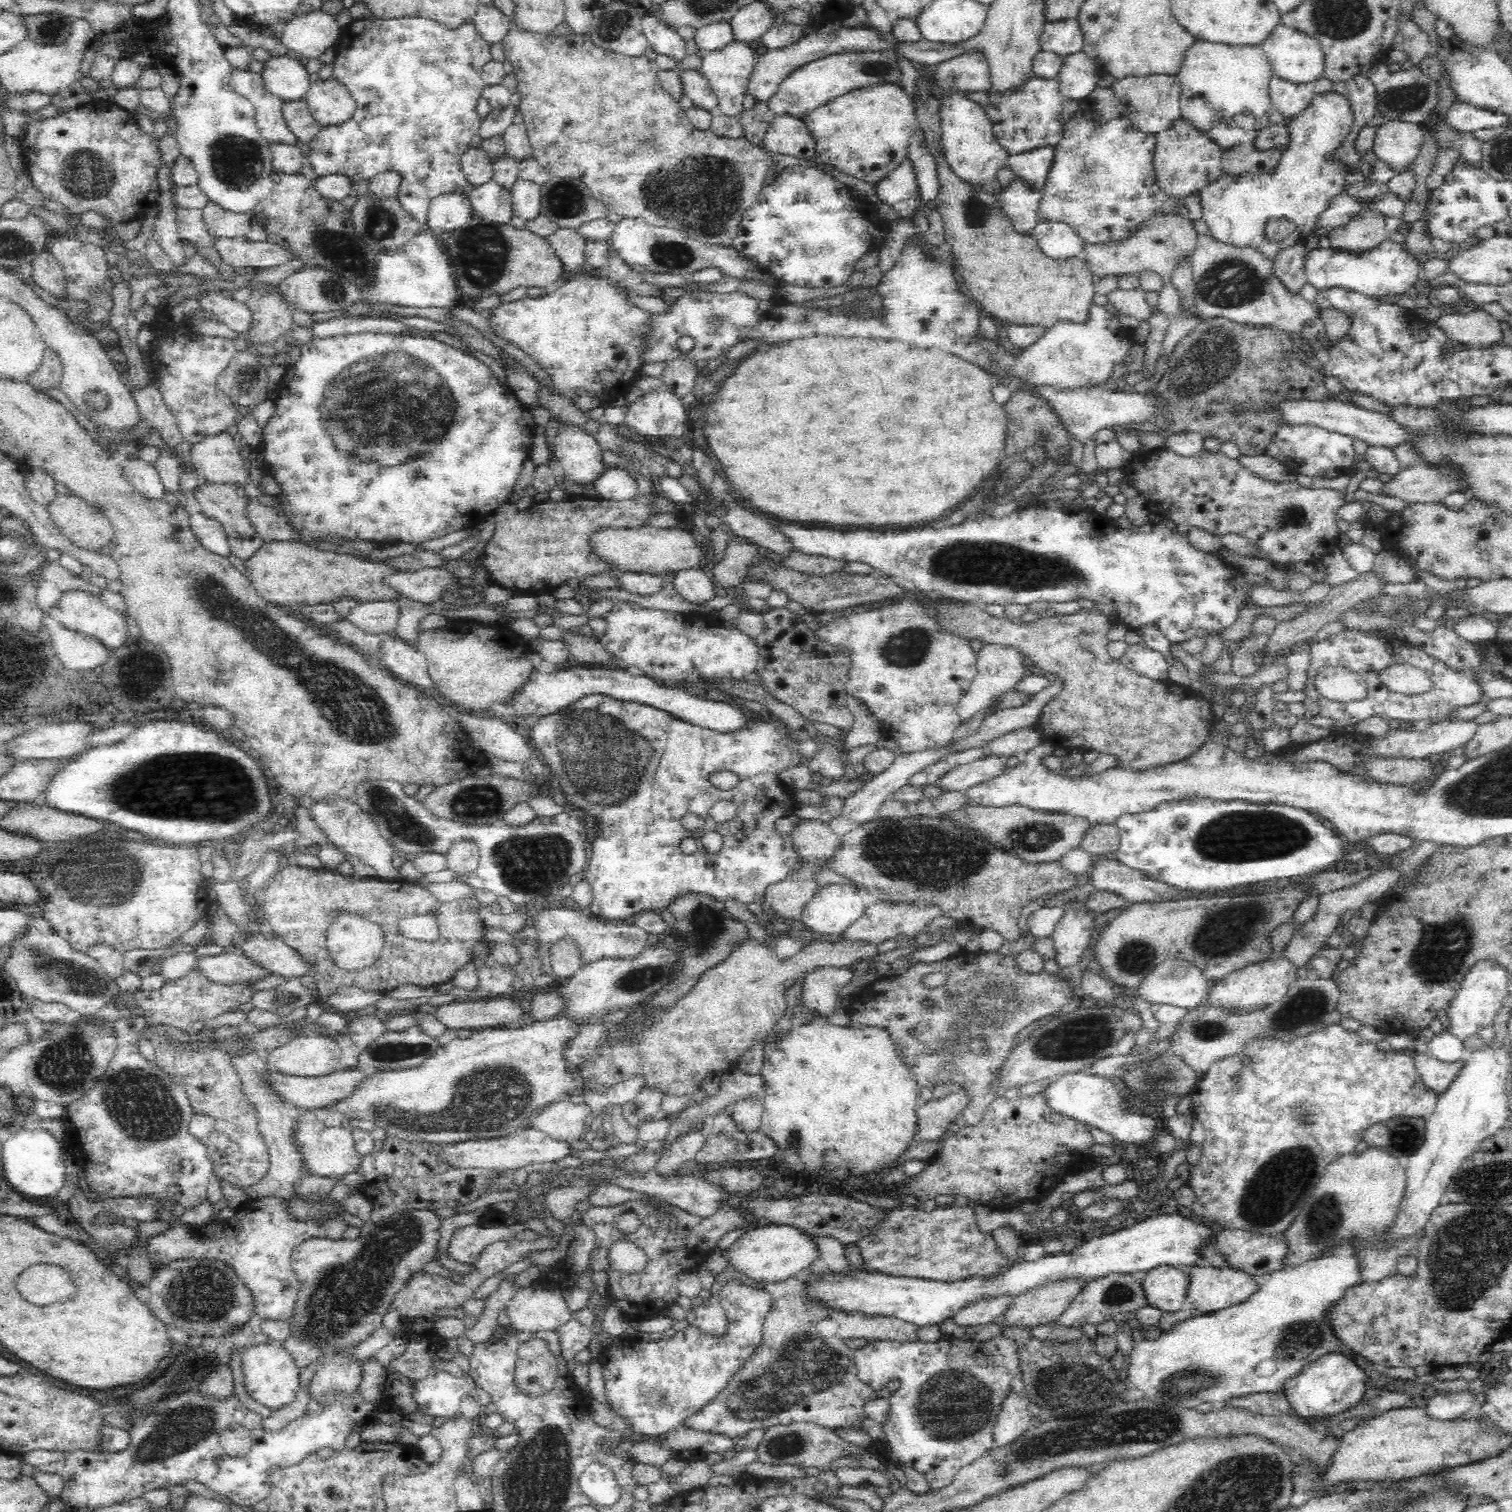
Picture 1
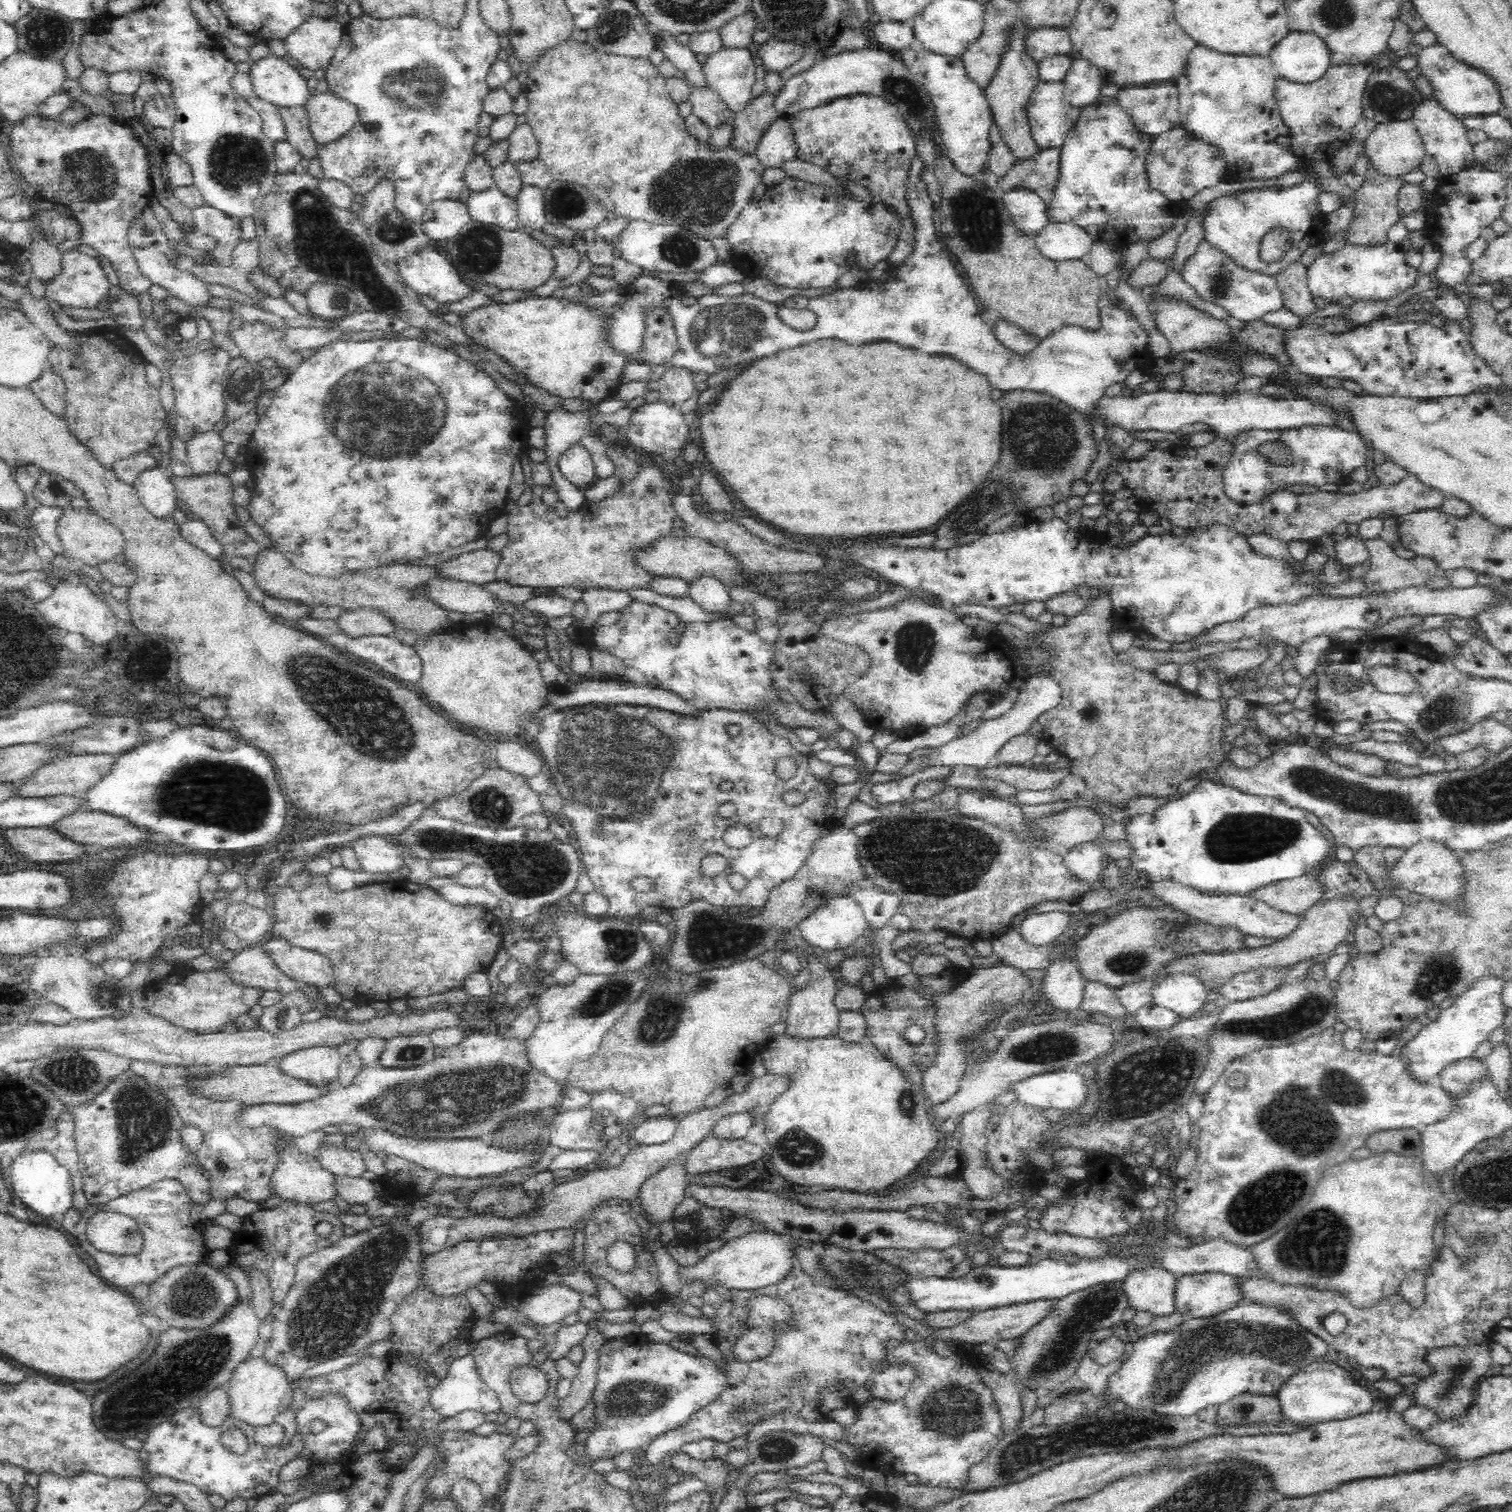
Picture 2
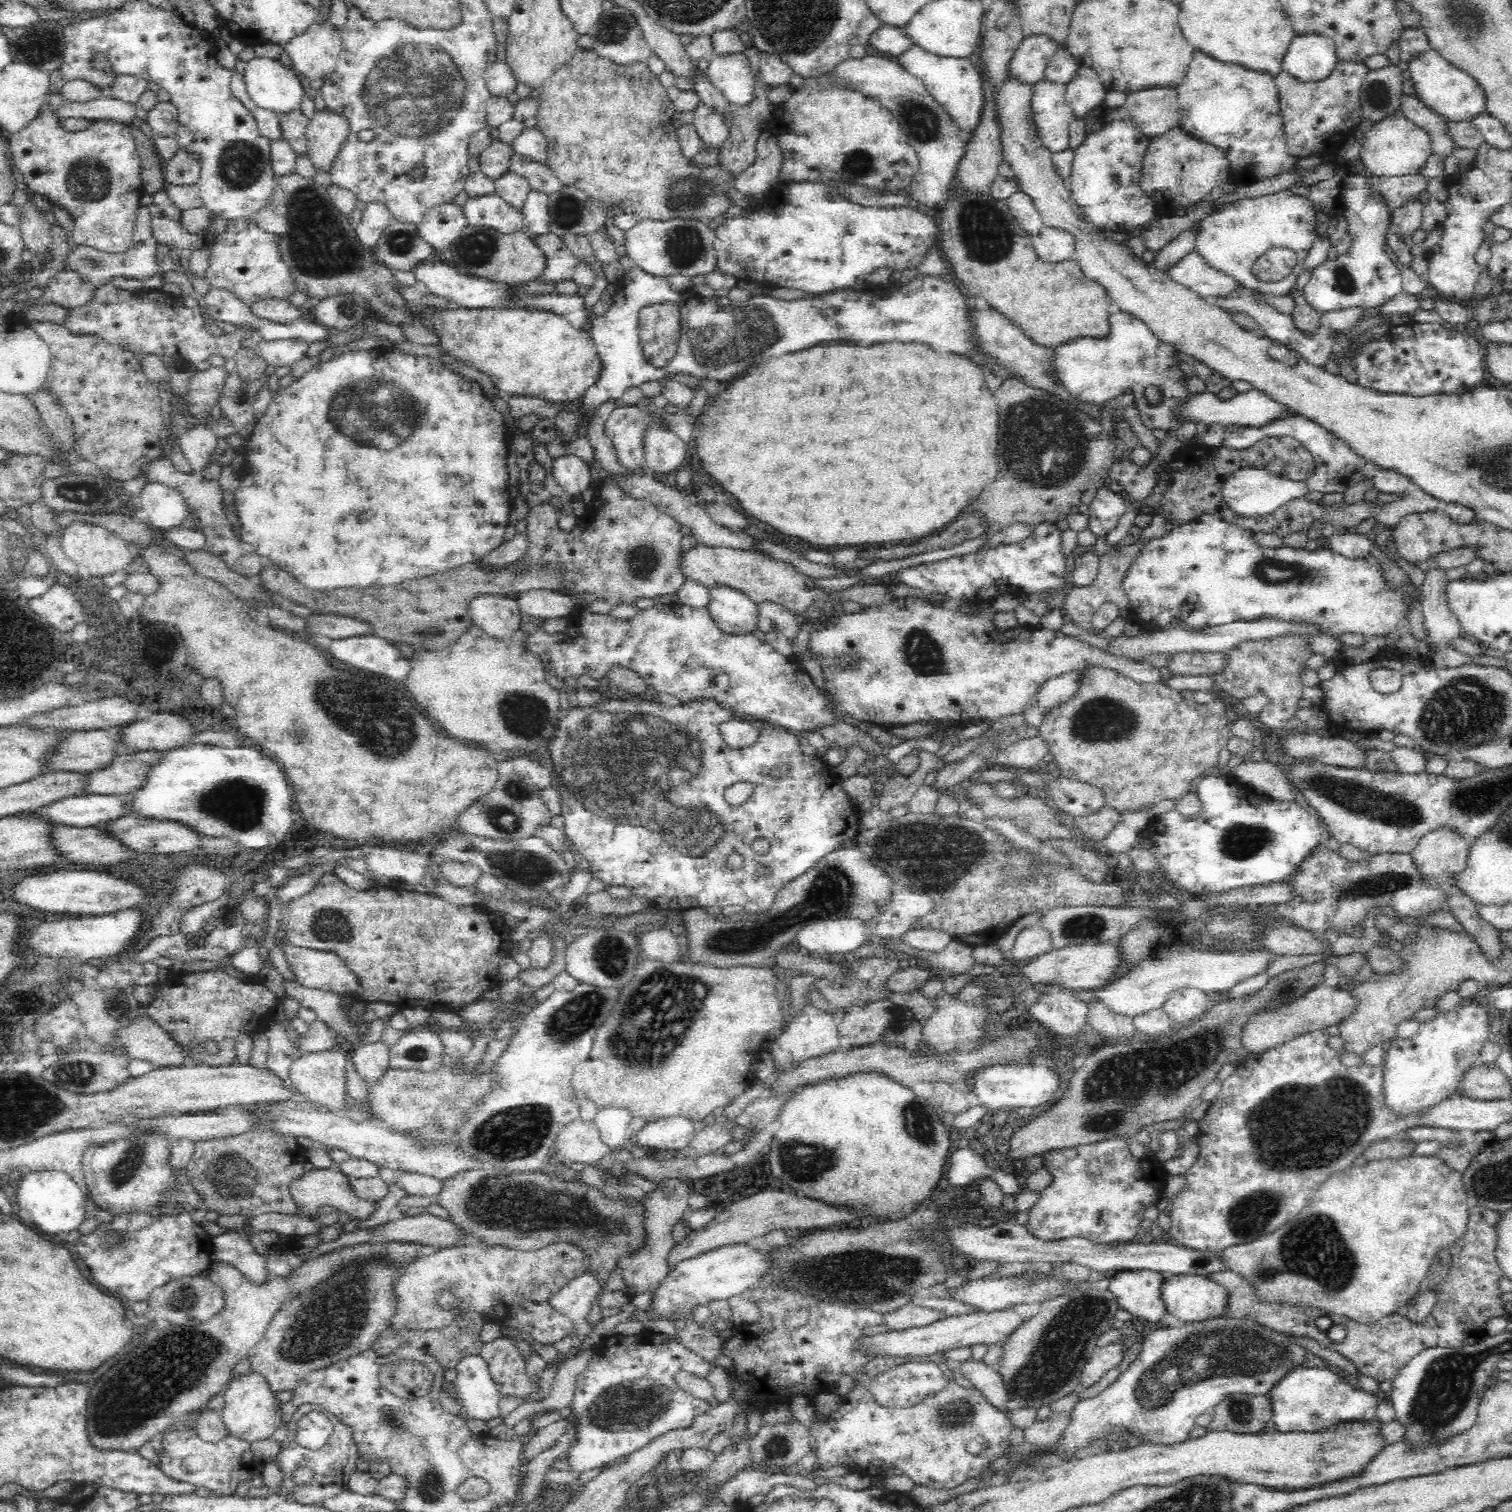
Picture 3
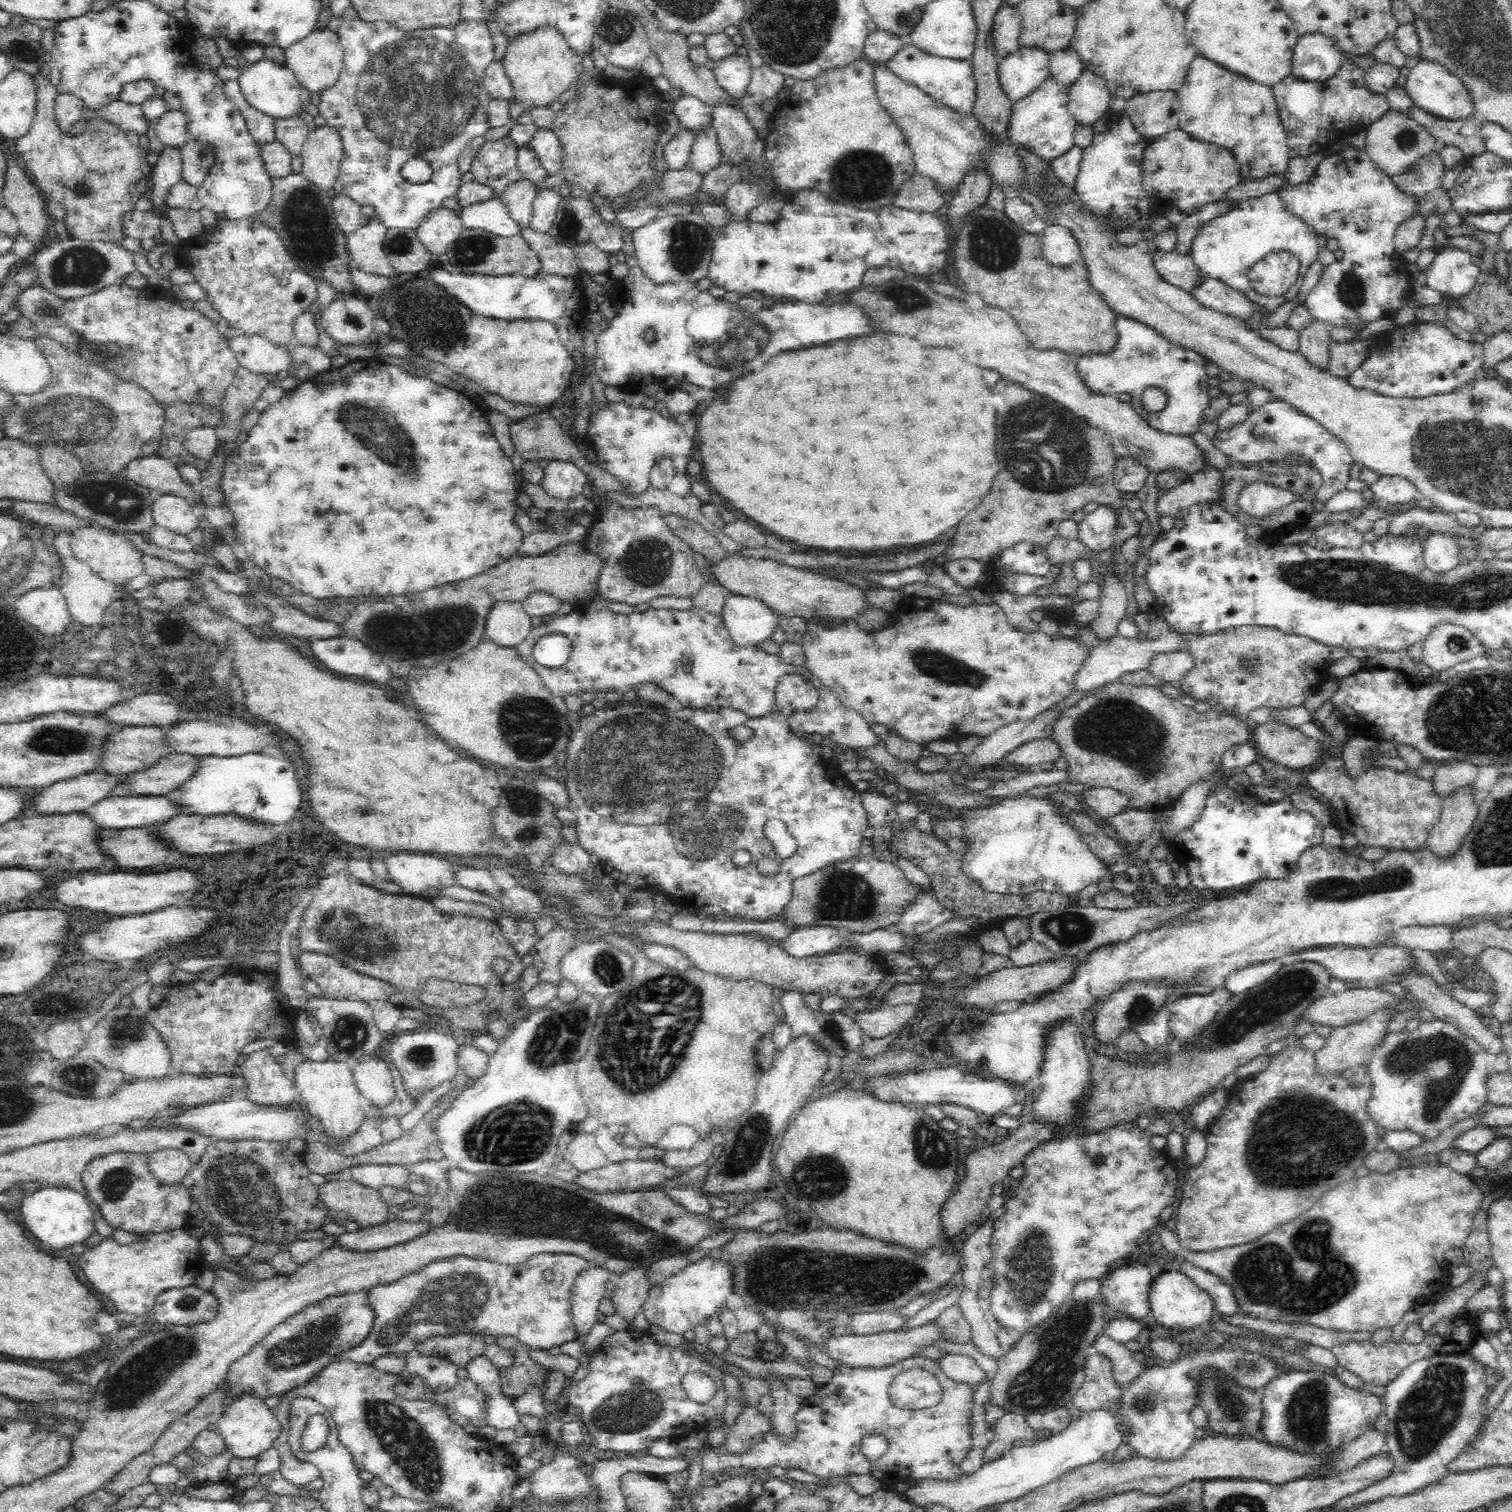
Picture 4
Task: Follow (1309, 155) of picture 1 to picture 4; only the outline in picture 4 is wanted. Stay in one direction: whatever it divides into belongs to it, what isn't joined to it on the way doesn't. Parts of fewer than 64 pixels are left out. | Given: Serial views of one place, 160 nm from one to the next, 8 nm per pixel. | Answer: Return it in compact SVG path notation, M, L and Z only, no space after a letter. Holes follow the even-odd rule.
M1274 191L1259 197L1239 200L1223 215L1206 222L1194 237L1189 254L1204 276L1222 281L1232 289L1244 291L1252 301L1264 305L1264 314L1270 315L1279 306L1294 299L1299 292L1284 291L1280 296L1258 294L1250 285L1247 276L1250 267L1268 253L1284 250L1299 258L1298 278L1304 278L1308 266L1317 259L1319 247L1316 240L1318 235L1314 227L1292 213L1282 195Z

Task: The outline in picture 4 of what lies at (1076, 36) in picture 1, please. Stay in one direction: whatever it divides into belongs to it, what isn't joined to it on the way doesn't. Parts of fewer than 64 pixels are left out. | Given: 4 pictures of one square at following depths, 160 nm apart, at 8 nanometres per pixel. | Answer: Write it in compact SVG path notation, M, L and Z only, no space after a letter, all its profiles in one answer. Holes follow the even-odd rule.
M1036 45L1020 46L1014 54L999 59L1000 85L1012 102L1028 96L1050 77L1049 60L1050 53Z

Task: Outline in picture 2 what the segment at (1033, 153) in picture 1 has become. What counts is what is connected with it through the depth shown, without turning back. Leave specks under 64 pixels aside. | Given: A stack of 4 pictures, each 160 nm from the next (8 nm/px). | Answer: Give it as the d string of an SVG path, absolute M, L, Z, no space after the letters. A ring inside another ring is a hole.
M1047 148L1033 157L1016 160L1006 175L998 177L997 190L1028 189L1048 203L1056 186L1059 156L1060 149Z

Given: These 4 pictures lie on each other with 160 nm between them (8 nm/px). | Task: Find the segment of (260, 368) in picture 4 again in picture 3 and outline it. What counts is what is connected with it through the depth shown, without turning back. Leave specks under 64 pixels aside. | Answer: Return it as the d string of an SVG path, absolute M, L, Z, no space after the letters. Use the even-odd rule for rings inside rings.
M251 333L240 342L242 347L253 347L256 345L260 355L266 359L268 365L277 368L279 366L290 366L293 362L300 360L306 356L310 343L301 338L280 339L266 342L257 338L257 335Z

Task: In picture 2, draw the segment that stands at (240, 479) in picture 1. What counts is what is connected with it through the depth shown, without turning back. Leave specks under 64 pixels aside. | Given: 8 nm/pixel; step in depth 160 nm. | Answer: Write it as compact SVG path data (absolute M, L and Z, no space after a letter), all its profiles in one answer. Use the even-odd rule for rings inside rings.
M209 431L198 434L187 444L189 464L196 476L220 472L220 462L224 456L224 440L218 432Z

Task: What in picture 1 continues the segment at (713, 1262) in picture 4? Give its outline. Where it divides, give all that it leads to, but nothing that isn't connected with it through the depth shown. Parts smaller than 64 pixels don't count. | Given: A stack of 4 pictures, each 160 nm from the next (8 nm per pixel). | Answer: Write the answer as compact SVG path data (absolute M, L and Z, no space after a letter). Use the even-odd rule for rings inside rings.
M766 1224L746 1232L728 1248L730 1265L757 1281L780 1282L794 1277L796 1272L806 1270L816 1258L820 1249L816 1238L806 1234L800 1227Z

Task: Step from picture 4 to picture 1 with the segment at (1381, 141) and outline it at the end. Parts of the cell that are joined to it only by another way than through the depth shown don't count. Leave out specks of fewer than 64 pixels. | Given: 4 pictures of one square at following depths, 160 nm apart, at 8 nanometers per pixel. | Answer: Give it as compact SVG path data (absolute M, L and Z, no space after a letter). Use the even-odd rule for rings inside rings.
M1387 121L1376 130L1373 152L1395 171L1412 164L1424 142L1426 129L1404 121Z

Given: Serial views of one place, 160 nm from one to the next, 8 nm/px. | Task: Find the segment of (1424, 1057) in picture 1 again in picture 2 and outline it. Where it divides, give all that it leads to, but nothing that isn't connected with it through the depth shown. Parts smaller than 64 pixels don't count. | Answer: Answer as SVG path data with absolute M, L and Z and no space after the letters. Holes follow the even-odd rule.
M1466 1057L1441 1068L1434 1081L1444 1092L1455 1097L1464 1092L1469 1082L1488 1075L1486 1067L1483 1061Z

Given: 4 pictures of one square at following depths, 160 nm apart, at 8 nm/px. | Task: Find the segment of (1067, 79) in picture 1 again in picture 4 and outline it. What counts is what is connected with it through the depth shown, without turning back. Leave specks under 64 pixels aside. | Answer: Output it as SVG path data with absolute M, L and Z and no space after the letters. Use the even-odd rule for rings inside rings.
M1092 71L1083 74L1069 86L1067 109L1080 125L1091 125L1109 109L1112 95L1106 82Z

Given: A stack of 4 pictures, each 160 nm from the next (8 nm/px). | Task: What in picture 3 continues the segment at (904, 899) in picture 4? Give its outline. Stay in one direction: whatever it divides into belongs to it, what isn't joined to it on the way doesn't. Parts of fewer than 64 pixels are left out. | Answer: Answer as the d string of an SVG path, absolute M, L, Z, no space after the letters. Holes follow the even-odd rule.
M856 838L844 839L836 850L819 858L803 875L784 885L776 893L772 908L766 914L760 914L752 926L748 926L748 922L732 922L723 915L714 916L704 908L682 910L679 916L684 922L688 940L684 960L722 969L752 966L778 970L776 958L808 923L836 918L856 918L870 922L880 912L878 908L890 900L892 888L891 880L866 858Z

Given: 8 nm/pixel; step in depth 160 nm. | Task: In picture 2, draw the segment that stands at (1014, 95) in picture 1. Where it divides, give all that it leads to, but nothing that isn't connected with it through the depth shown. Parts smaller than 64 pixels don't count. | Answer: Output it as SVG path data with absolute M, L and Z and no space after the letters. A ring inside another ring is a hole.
M1040 80L1026 106L1030 134L1040 149L1059 149L1071 128L1066 118L1069 104L1064 98L1063 82Z

